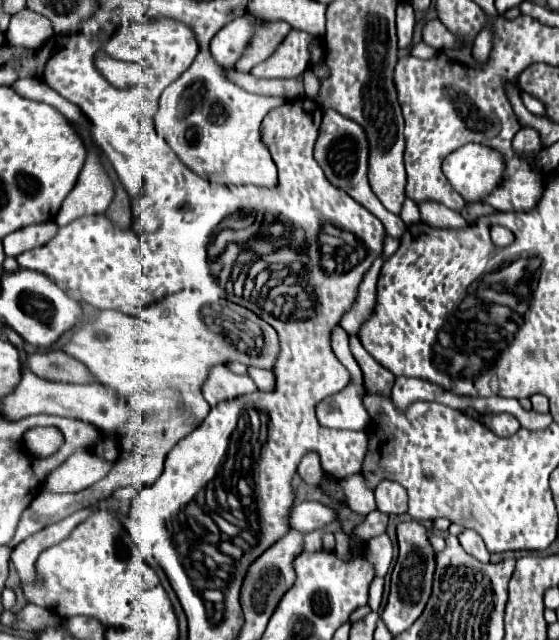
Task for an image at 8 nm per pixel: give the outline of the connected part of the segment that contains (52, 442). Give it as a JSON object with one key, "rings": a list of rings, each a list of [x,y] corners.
{"rings":[[[39,427],[39,429],[29,429],[25,433],[25,447],[29,453],[37,457],[48,457],[53,455],[61,445],[61,433],[53,427]]]}

